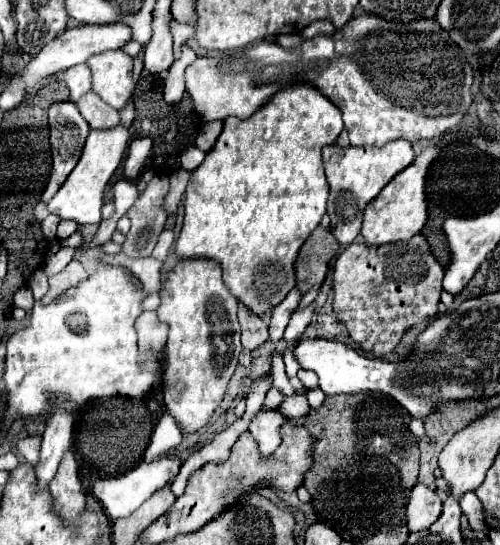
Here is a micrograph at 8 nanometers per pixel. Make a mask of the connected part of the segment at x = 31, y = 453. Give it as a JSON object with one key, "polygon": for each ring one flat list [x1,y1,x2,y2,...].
{"polygon":[[31,436,31,438,19,442,19,452,31,466,35,466,35,462,37,462,39,446,41,446,41,436]]}

